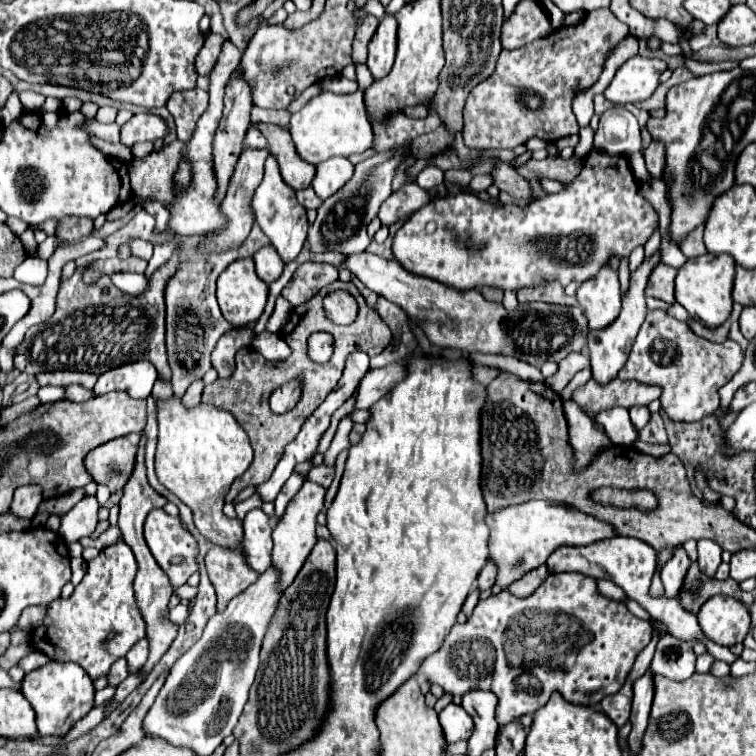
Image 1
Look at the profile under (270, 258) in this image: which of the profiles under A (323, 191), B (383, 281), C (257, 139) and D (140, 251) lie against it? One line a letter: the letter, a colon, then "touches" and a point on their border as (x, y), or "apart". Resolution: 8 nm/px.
A: apart
B: apart
C: apart
D: apart

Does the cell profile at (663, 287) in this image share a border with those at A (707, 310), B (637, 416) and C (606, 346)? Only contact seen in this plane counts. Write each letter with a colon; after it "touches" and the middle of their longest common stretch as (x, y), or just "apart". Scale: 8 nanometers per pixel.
A: touches (674, 285)
B: apart
C: touches (648, 278)

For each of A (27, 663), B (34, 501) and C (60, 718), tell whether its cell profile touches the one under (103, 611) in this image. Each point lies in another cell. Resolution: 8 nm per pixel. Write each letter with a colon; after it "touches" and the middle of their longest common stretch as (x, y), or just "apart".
A: touches (42, 653)
B: apart
C: touches (75, 663)

